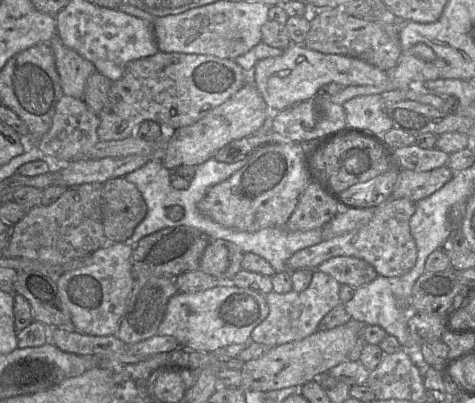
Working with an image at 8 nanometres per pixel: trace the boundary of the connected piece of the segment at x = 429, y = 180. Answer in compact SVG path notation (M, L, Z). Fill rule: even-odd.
M448 166L416 172L401 168L391 199L407 198L413 202L426 198L449 182L454 173Z

